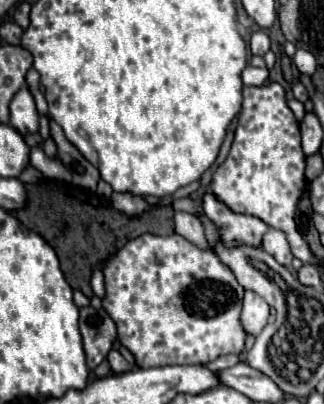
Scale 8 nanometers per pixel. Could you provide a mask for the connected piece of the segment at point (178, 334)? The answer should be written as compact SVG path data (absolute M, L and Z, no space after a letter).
M174 233L168 237L158 237L158 235L140 235L132 241L128 241L106 265L104 265L104 285L106 285L106 295L102 299L102 307L108 311L108 315L112 317L112 321L116 323L118 329L118 341L134 355L136 365L138 367L160 367L160 365L192 365L192 363L210 363L222 355L230 355L230 353L242 353L244 351L244 341L246 341L246 331L242 327L240 321L240 313L242 313L242 295L244 289L242 285L236 281L234 273L230 271L228 265L224 265L218 255L212 249L200 249L194 243L186 241L182 235Z

